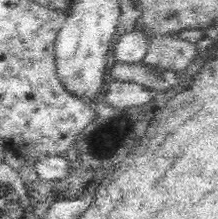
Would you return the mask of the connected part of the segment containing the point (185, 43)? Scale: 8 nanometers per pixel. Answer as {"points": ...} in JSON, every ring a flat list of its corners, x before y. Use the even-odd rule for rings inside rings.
{"points":[[163,35,148,38,147,56,143,63,180,74,197,58,199,48,189,40]]}

